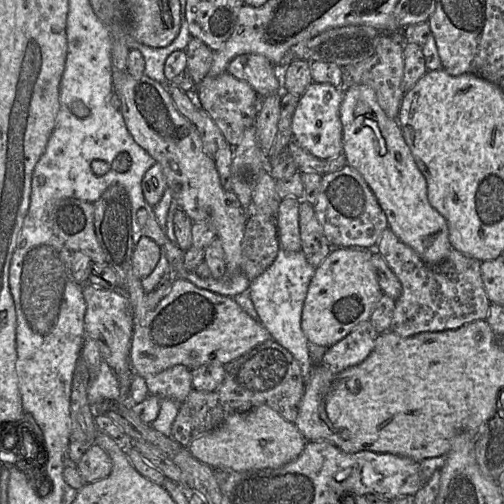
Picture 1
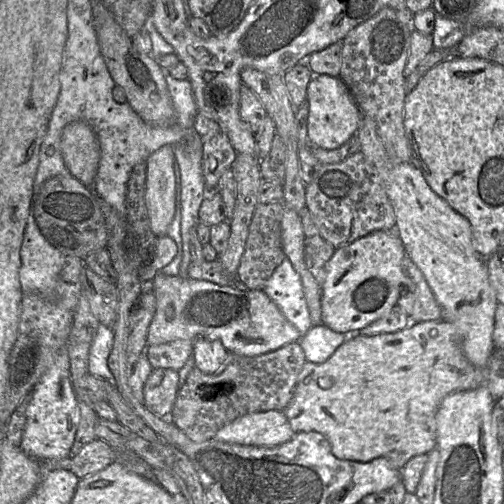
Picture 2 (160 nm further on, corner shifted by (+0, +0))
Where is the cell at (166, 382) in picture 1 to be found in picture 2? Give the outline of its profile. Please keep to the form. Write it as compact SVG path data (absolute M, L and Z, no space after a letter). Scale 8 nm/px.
M174 340L147 346L145 354L153 369L166 368L179 371L194 352L194 341Z

